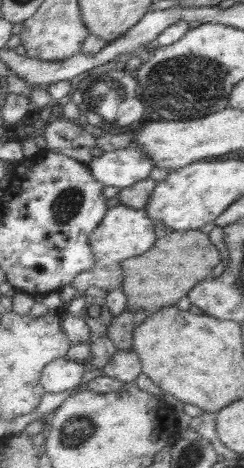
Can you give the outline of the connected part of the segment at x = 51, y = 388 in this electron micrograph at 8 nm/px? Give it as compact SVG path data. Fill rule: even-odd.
M68 356L61 357L46 366L42 383L49 393L59 394L81 386L85 374L85 362L77 362Z

